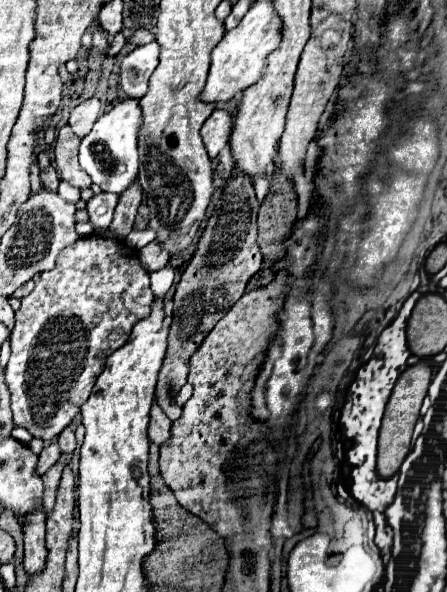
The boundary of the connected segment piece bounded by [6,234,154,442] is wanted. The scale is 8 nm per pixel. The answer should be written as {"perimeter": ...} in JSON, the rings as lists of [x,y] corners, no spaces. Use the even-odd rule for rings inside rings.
{"perimeter":[[[90,234],[76,240],[56,260],[54,270],[42,272],[34,290],[22,298],[22,306],[16,312],[16,326],[12,332],[12,354],[6,366],[6,384],[12,394],[14,424],[26,428],[34,438],[52,442],[80,412],[80,406],[88,400],[98,374],[104,370],[106,358],[124,346],[132,326],[148,316],[154,294],[150,290],[150,276],[140,264],[134,250],[128,250],[122,242]],[[112,332],[120,332],[118,340],[110,340]]]}

